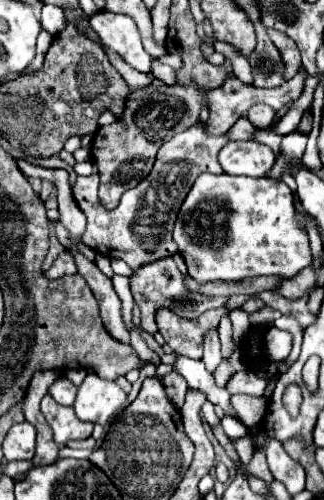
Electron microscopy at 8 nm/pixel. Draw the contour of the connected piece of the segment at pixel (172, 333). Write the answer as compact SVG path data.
M159 308L155 312L155 320L157 320L159 332L163 334L165 342L171 346L171 350L175 354L183 354L183 356L199 360L203 356L203 346L201 346L203 334L209 328L215 328L219 324L221 316L227 312L229 310L225 310L225 308L207 310L203 316L189 320L189 318L177 316L169 308Z

